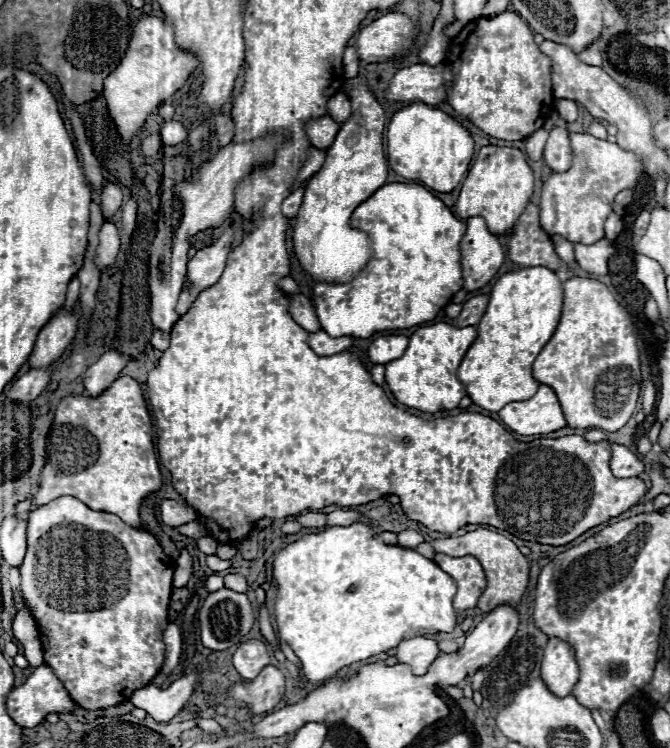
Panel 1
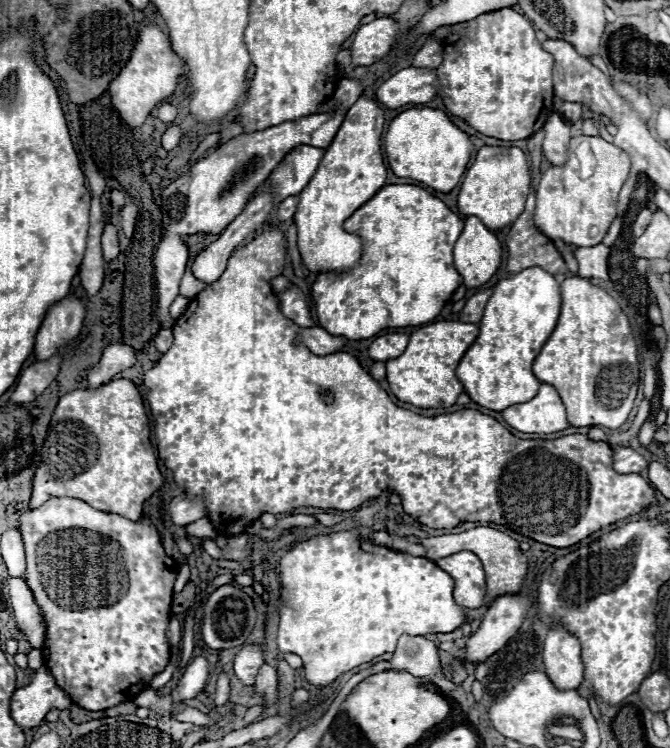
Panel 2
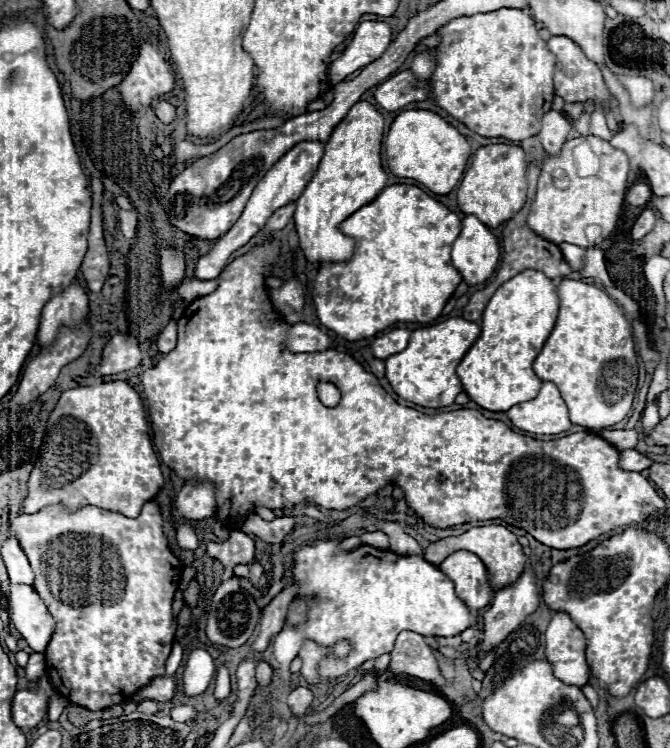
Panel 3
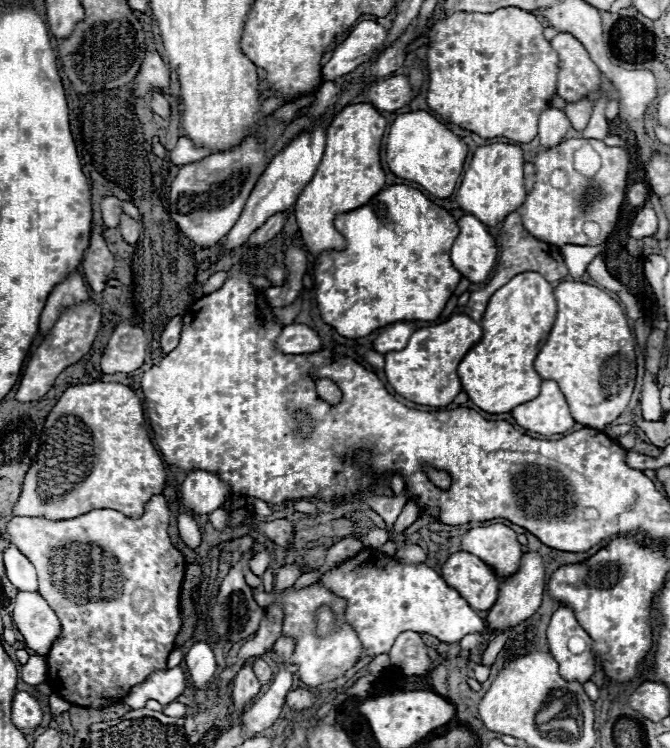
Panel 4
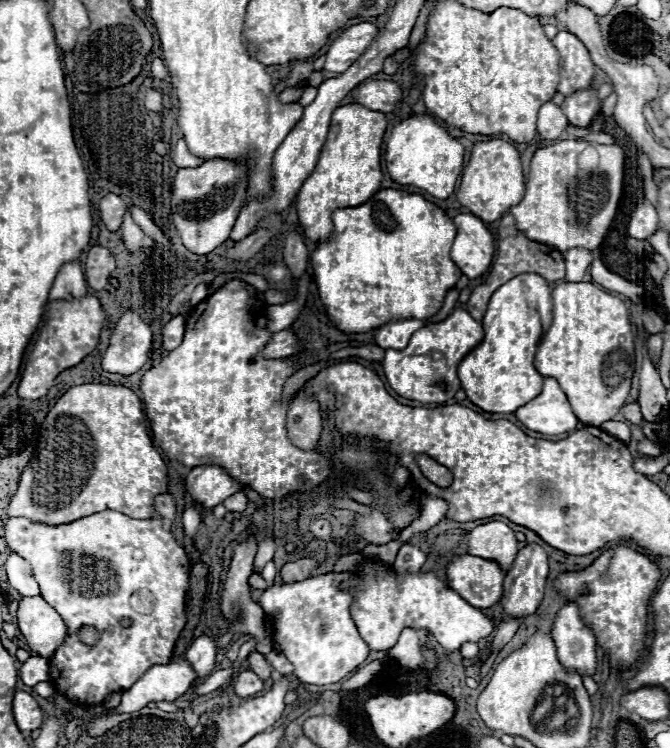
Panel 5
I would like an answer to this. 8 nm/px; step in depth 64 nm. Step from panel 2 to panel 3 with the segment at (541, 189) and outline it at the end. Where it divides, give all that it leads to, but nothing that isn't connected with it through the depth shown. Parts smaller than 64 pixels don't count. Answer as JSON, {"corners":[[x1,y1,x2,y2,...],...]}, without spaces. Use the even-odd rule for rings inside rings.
{"corners":[[582,136,576,140,568,140,560,154,556,156,546,156,542,160,542,172,538,178,538,190,536,196,532,200,530,206,530,214,528,214,528,226,542,236,548,242,554,244,576,244,582,248,590,248,600,244,602,240,606,240,616,222,618,222,618,214,620,214,620,206,624,202,624,190,626,190,626,158,622,158,622,152,612,148,606,140,594,138,594,136],[582,142,590,142,592,150,600,156,600,170,594,176,588,178,580,178,574,172,574,164,572,164,572,148,582,144],[556,182,564,182,564,186,556,184],[586,226,596,226,600,230,600,234,590,242,586,236]]}

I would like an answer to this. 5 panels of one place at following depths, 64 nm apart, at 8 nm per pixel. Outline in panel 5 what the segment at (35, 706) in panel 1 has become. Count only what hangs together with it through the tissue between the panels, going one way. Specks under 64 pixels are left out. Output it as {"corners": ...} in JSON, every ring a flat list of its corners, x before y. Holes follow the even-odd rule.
{"corners":[[18,690,14,694,14,718,22,732,32,732,42,726,44,712,40,710,38,702,28,692]]}

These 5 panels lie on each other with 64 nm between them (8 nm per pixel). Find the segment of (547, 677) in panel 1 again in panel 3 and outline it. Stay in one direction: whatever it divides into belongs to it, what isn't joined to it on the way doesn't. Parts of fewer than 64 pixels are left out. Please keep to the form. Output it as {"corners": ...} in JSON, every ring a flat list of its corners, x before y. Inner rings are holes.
{"corners":[[556,612,546,630,546,660,554,666,556,678,564,684,584,686,588,682,590,666,584,648,586,638,566,612]]}

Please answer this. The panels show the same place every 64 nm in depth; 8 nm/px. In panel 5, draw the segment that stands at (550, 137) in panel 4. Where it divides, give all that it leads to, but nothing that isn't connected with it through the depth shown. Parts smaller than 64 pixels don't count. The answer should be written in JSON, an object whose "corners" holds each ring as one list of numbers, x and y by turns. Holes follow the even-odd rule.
{"corners":[[552,100,546,102,538,112,538,134,544,140,556,140,562,136,564,128,568,126,566,116,562,114,560,106,556,106]]}

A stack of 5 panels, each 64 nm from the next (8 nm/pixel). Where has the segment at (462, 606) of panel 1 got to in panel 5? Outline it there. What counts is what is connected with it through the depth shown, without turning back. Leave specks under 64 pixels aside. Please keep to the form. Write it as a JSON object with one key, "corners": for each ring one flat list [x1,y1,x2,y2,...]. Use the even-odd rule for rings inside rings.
{"corners":[[456,556,448,570,448,584,476,608,490,608,502,598,504,570,498,562,480,556]]}

